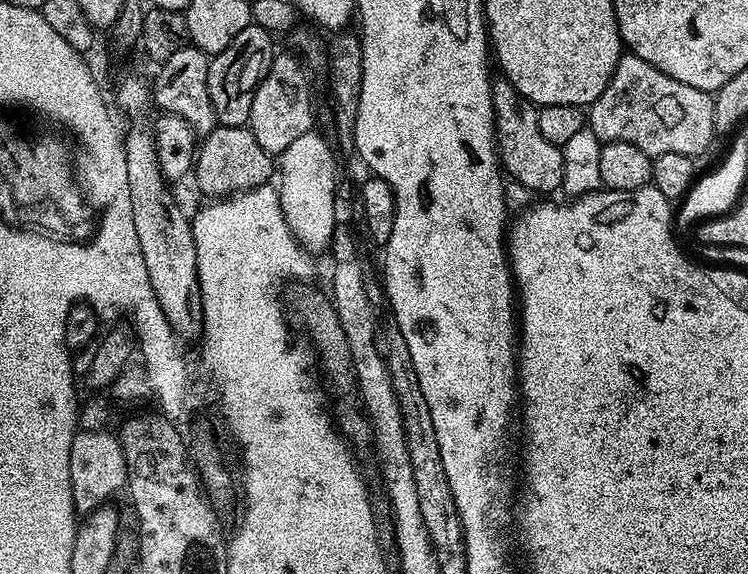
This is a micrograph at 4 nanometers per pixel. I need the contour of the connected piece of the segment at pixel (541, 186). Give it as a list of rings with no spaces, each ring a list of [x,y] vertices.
[[[503,78],[497,79],[493,83],[492,101],[496,111],[496,147],[500,154],[503,171],[509,177],[512,175],[516,179],[515,183],[519,187],[527,188],[529,193],[548,192],[544,194],[552,194],[555,188],[557,190],[561,187],[564,180],[563,150],[561,145],[550,142],[542,135],[542,130],[538,127],[540,108],[529,102],[529,100],[525,100],[522,94],[518,94],[518,90],[514,90],[511,82]]]

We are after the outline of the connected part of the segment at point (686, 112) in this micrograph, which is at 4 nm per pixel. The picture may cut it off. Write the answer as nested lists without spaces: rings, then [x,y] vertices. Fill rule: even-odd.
[[[631,54],[621,55],[606,90],[587,109],[586,124],[601,142],[630,142],[653,158],[662,154],[700,158],[717,135],[713,93],[694,90]]]

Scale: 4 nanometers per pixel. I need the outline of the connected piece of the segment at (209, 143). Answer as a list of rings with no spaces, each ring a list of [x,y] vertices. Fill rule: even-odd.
[[[247,126],[215,127],[208,136],[199,141],[194,169],[197,176],[200,195],[204,198],[223,198],[237,196],[240,192],[248,192],[252,188],[260,188],[269,183],[274,176],[273,153],[262,150],[258,146],[258,138]]]

